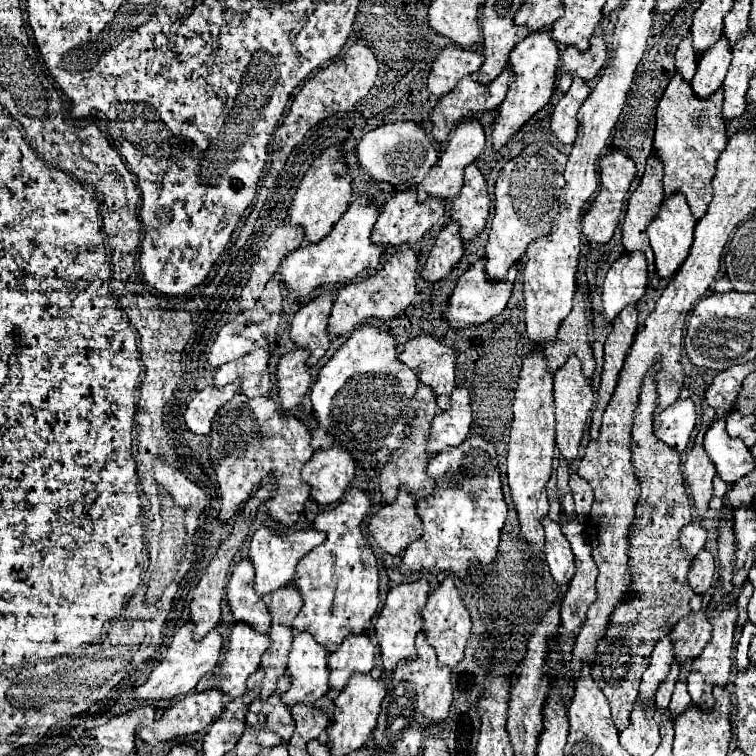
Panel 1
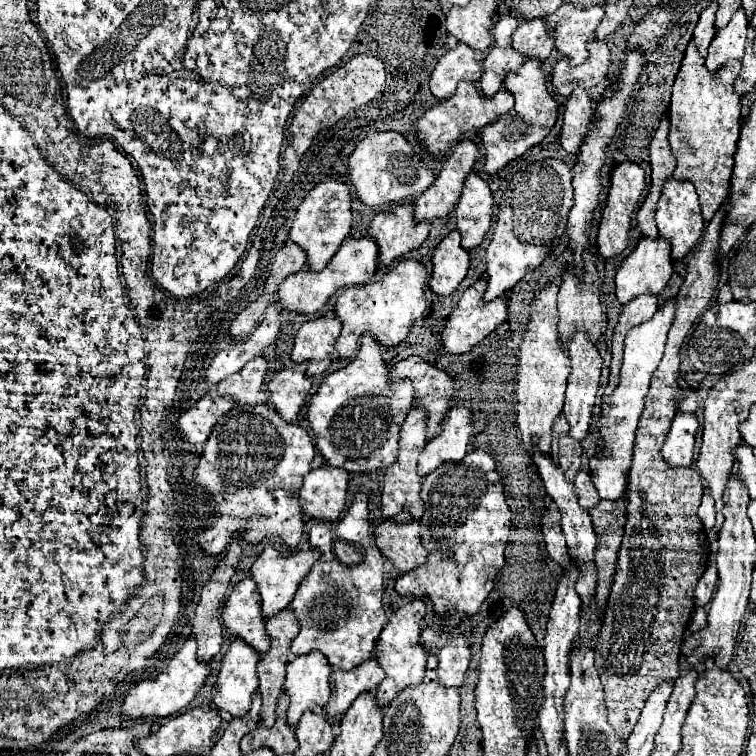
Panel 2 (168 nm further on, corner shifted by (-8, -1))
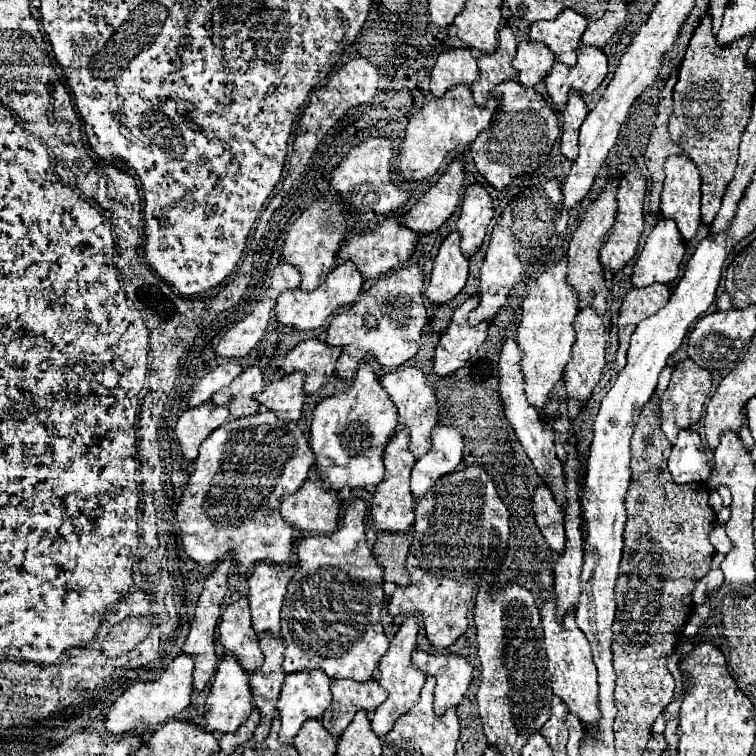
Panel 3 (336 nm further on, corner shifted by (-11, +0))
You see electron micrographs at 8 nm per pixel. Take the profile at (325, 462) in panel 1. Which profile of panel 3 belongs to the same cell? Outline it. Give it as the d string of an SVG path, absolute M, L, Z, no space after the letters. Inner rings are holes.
M307 479L299 491L283 501L281 517L307 533L333 533L339 523L339 509L341 501L335 489L327 489L321 479Z

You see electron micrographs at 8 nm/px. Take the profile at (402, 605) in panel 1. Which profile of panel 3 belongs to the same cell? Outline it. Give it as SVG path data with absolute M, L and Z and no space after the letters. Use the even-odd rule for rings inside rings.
M409 615L399 625L399 631L391 639L391 645L389 645L387 653L379 661L379 683L387 689L387 699L375 709L375 713L371 717L371 727L377 735L385 735L391 729L391 725L397 721L399 715L403 715L407 709L417 705L419 691L425 685L425 673L411 663L411 653L415 649L417 631L419 631L419 619L415 615Z

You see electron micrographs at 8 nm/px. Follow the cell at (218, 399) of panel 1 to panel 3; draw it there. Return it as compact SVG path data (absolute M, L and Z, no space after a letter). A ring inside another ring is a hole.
M205 401L199 407L189 407L177 419L177 439L181 443L183 457L187 461L197 457L199 445L207 439L207 435L223 425L229 419L229 409L223 405L215 405L213 401Z

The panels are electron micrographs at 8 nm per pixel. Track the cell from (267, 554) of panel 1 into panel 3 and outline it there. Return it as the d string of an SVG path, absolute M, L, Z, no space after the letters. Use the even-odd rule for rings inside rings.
M259 563L249 577L249 605L253 617L253 629L257 633L269 631L279 635L279 615L287 595L287 585L299 565L287 563Z

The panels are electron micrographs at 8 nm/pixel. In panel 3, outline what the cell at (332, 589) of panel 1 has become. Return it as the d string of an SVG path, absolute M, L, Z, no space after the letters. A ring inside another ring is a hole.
M355 499L345 511L341 529L331 535L309 535L297 545L299 575L293 577L281 609L285 673L323 669L331 679L369 681L389 647L379 621L383 567L365 541L365 511L367 503Z

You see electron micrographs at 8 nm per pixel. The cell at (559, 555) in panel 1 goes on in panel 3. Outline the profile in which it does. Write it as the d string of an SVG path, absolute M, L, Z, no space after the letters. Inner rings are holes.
M545 485L539 487L533 495L533 515L539 531L543 533L545 541L557 553L565 549L565 529L563 529L563 513L559 511L551 489Z

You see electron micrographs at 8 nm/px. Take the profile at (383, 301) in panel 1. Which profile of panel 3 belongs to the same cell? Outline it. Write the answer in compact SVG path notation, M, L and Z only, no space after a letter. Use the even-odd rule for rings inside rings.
M411 265L389 273L389 277L381 277L373 287L361 291L353 305L341 307L327 327L325 341L329 345L343 347L335 373L349 381L365 357L375 359L385 367L403 365L417 353L425 323L427 309L423 305L423 271L417 265Z

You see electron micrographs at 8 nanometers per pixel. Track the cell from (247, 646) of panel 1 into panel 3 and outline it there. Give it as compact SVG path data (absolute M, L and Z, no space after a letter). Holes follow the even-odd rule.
M227 655L219 667L217 673L213 677L209 695L205 699L205 719L207 719L207 729L209 731L223 731L223 733L231 733L235 729L239 729L239 725L243 725L249 719L249 713L253 709L253 697L251 697L251 685L249 685L249 673L241 667L241 663L237 661L237 657Z

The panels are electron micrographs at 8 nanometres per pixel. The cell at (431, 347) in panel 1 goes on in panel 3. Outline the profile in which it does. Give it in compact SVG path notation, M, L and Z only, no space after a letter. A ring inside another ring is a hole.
M403 367L395 369L387 375L381 377L381 385L393 399L393 403L399 409L399 423L405 429L411 429L411 451L421 457L431 449L431 431L437 425L437 413L439 413L439 403L435 397L435 391L427 385L427 377L423 375L421 369L417 367Z

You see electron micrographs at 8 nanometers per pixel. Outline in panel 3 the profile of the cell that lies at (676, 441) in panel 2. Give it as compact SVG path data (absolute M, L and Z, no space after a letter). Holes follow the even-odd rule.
M681 429L669 455L669 471L677 483L707 481L711 473L699 435L693 429Z

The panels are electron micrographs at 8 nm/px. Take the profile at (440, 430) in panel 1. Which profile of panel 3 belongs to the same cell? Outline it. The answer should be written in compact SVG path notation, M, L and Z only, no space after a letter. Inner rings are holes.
M437 425L431 439L431 449L417 459L411 471L411 491L415 497L423 497L439 477L455 471L463 461L463 437L459 429L451 425Z

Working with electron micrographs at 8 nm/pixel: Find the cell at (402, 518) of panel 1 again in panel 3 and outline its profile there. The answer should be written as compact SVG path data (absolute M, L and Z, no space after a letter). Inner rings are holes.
M379 531L373 553L379 557L379 563L385 567L385 581L393 581L395 585L409 583L409 571L405 567L409 549L413 541L413 531L407 533L391 533Z

